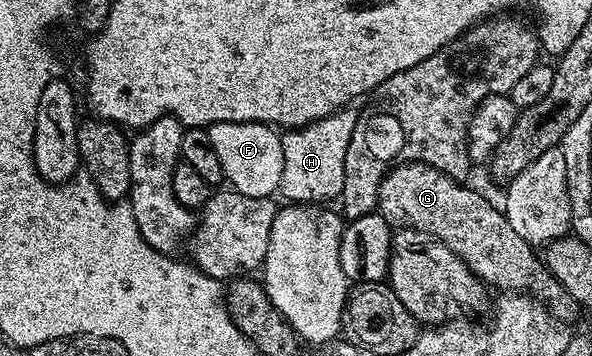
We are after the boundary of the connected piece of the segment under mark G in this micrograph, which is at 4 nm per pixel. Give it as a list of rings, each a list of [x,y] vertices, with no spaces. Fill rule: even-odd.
[[[398,163],[381,183],[377,211],[394,224],[422,231],[447,245],[447,249],[458,255],[490,288],[530,296],[544,304],[554,316],[564,316],[564,311],[574,306],[573,299],[546,269],[542,256],[533,252],[536,251],[534,244],[523,241],[519,233],[511,229],[511,221],[507,221],[500,206],[492,207],[479,192],[465,186],[469,185],[462,185],[426,163]]]

